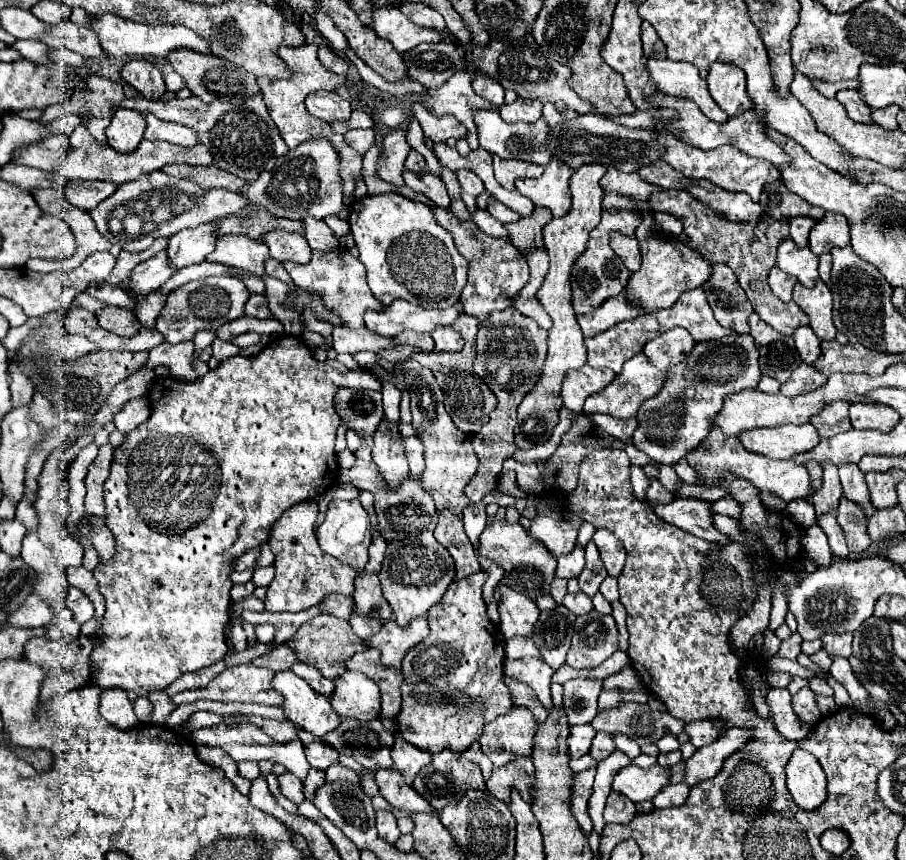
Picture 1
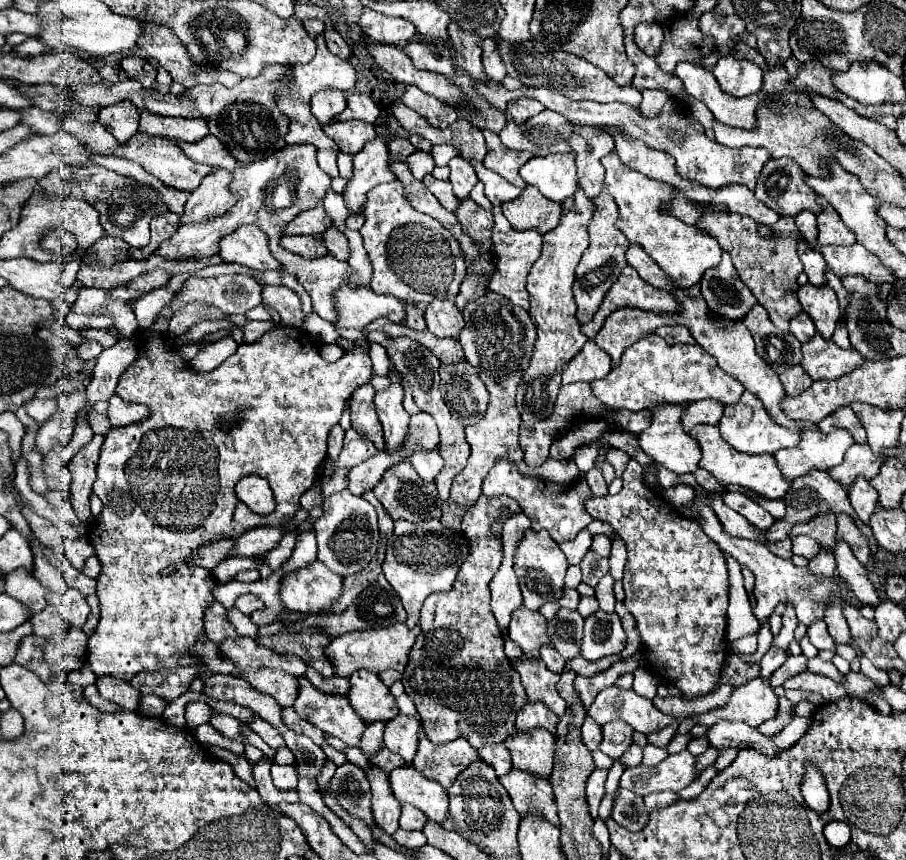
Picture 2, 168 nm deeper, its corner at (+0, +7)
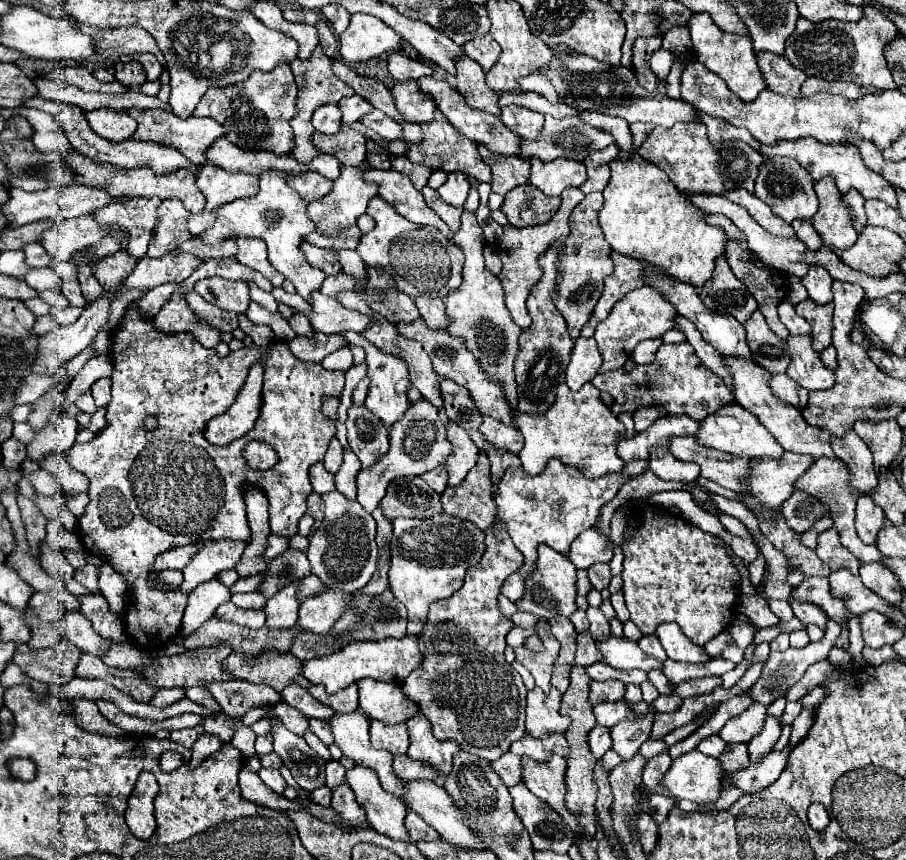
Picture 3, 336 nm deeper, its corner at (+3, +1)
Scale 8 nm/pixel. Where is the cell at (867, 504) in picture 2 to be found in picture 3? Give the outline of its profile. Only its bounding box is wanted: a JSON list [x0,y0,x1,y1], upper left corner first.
[857,496,885,544]

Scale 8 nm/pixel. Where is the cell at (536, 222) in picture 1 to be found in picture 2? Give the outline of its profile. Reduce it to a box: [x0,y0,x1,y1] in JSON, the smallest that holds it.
[502,186,562,234]

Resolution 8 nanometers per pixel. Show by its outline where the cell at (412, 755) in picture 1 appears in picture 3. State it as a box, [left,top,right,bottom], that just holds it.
[369,718,409,754]

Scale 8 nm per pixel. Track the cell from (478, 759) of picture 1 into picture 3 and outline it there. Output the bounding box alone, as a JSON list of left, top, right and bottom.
[491,752,523,788]

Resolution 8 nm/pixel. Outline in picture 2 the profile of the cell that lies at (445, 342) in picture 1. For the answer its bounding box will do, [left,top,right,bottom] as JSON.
[426,300,464,338]

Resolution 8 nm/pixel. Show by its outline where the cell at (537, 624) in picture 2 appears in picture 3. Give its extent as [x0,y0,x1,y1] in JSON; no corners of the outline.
[515,620,559,692]

